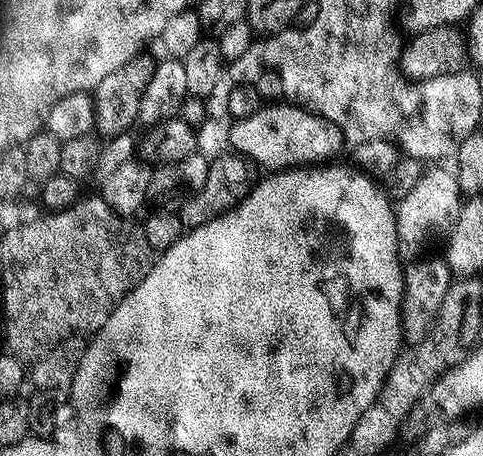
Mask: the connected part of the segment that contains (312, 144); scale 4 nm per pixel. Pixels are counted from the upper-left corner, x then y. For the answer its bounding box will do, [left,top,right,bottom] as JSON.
[230,104,345,172]

